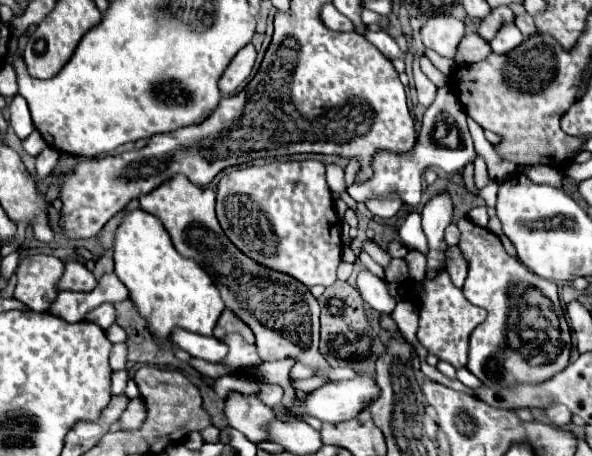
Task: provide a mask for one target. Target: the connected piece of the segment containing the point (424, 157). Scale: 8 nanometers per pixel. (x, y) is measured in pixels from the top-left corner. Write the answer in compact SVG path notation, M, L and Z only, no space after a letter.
M448 86L438 88L436 100L424 112L418 140L410 152L402 152L402 154L388 152L388 150L374 152L370 160L372 176L368 180L352 182L346 190L356 202L366 202L370 198L384 198L384 196L398 194L404 204L418 208L422 200L422 174L428 166L438 166L446 170L448 174L452 174L476 158L476 150L472 146L472 138L466 126L466 110L460 104L458 96L450 90L452 88Z

